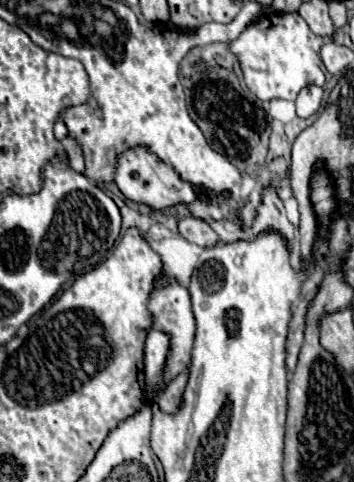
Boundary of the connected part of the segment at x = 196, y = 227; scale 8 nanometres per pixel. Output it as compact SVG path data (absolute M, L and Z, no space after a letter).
M184 217L178 221L178 233L188 239L190 243L196 243L200 247L214 247L218 245L218 235L210 229L208 223L196 217Z

